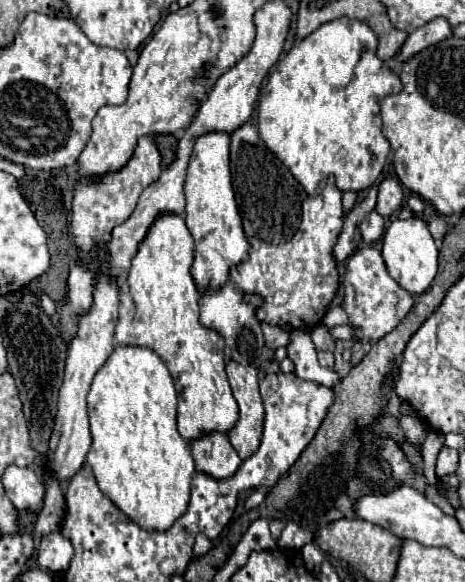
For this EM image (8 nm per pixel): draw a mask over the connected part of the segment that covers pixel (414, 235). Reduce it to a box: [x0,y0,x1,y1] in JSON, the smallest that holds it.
[383,217,439,295]

